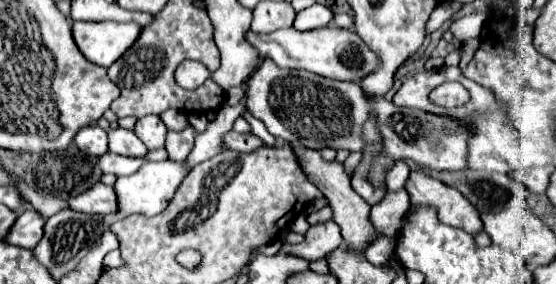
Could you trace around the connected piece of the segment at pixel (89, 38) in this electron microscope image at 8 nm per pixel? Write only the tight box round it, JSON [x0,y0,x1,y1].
[72,22,140,68]

